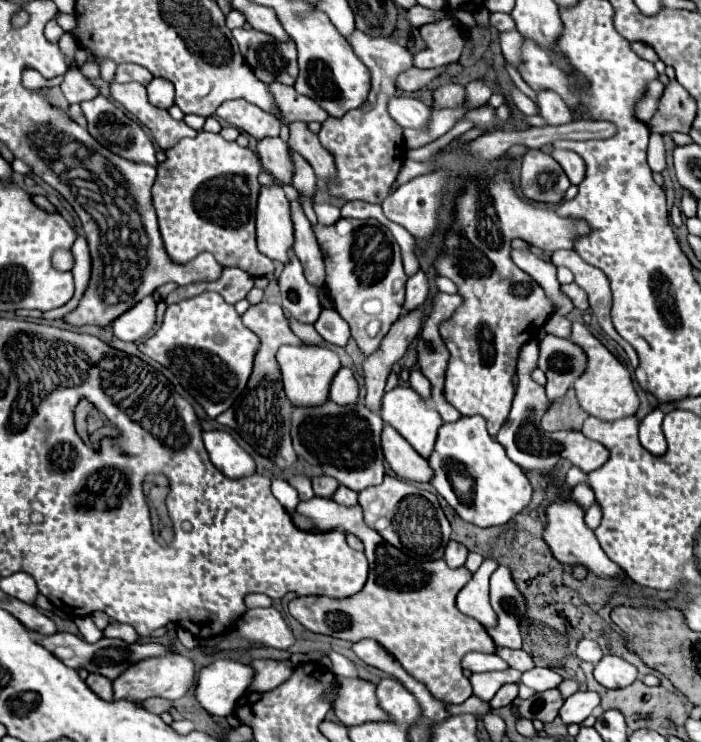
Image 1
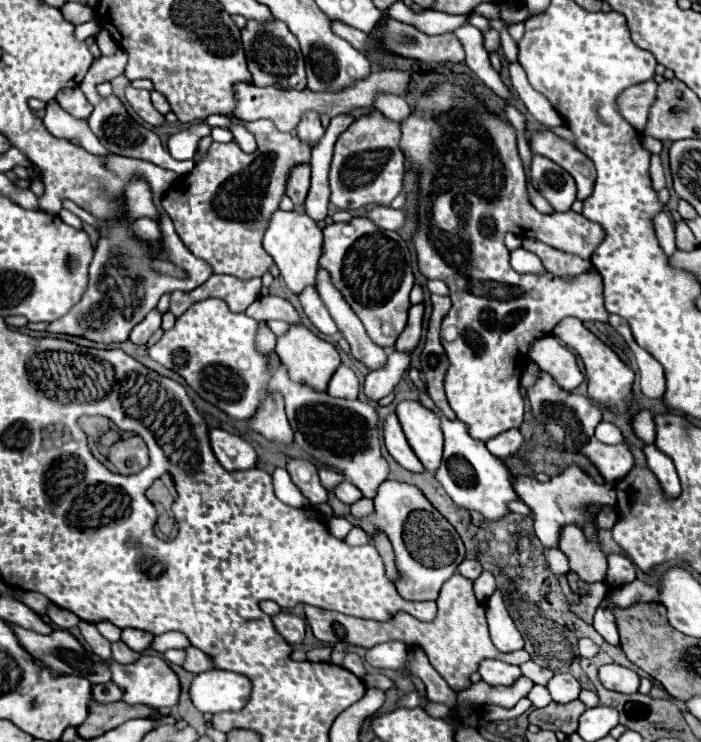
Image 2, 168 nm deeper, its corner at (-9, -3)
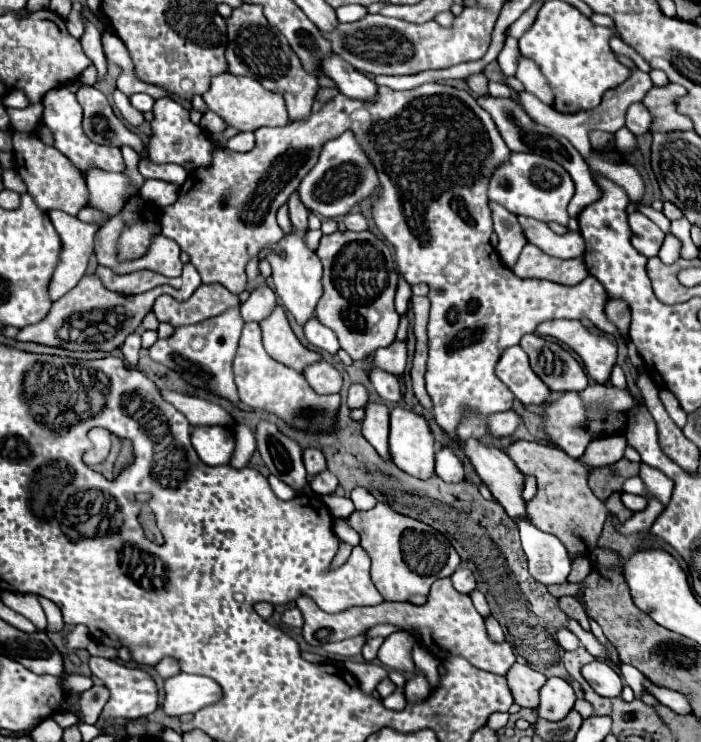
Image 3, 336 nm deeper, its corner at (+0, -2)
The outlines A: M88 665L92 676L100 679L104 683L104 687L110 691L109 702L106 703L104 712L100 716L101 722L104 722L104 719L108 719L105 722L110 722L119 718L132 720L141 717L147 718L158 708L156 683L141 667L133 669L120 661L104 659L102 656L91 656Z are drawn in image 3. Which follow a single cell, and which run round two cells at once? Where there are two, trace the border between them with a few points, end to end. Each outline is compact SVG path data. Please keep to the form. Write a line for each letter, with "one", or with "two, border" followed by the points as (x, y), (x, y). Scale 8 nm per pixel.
A: one

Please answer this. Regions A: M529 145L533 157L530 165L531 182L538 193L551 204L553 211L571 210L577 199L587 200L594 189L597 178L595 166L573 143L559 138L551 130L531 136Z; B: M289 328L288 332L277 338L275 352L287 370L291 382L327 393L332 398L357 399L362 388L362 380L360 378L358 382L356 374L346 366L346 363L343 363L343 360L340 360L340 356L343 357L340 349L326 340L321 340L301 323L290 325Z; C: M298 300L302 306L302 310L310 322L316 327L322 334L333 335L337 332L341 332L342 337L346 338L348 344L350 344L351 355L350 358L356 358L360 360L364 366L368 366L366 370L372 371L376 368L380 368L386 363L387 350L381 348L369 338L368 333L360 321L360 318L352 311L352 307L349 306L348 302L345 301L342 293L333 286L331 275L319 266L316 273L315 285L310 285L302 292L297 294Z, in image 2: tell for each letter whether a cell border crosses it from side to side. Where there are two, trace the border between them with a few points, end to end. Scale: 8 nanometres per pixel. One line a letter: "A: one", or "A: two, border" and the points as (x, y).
A: two, border (533, 155), (536, 153), (544, 155), (563, 167), (574, 180), (577, 198)
B: two, border (343, 363), (328, 379), (327, 392)
C: two, border (315, 285), (314, 287), (319, 298), (339, 331)

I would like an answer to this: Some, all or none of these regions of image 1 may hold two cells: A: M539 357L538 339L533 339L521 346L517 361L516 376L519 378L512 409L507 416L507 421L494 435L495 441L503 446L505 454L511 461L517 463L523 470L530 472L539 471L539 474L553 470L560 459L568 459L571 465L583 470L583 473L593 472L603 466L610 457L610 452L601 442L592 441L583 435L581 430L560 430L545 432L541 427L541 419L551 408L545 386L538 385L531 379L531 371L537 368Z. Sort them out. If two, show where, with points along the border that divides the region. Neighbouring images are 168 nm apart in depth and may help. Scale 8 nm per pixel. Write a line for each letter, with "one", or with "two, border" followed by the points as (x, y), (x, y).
A: one

